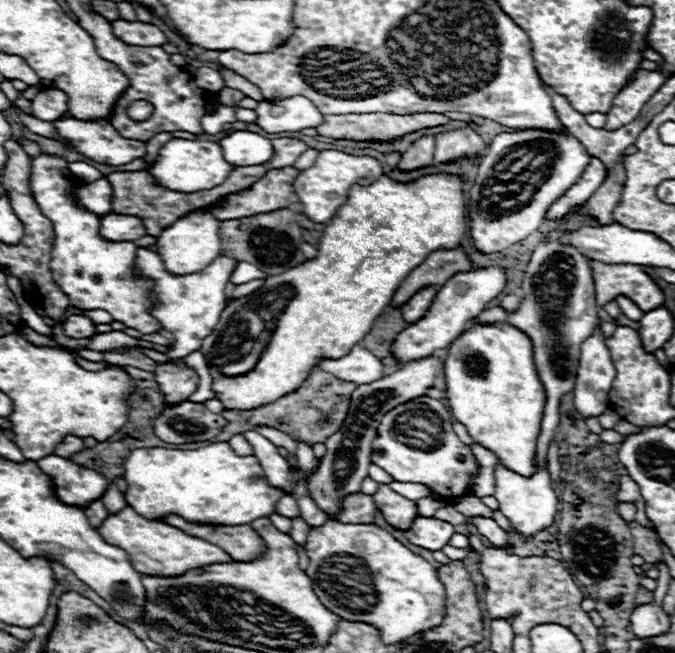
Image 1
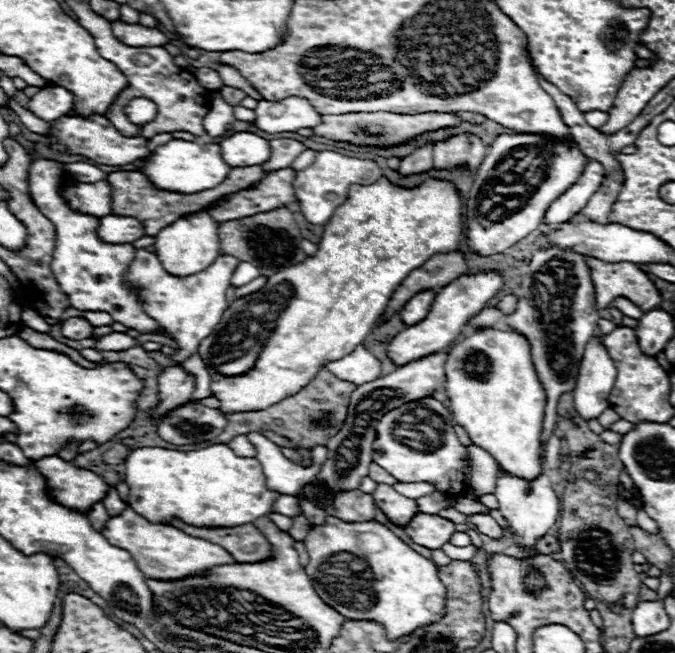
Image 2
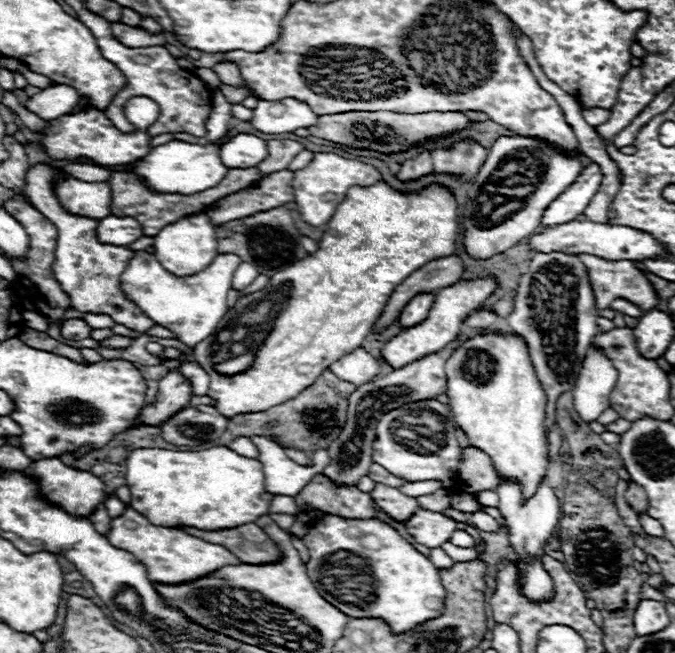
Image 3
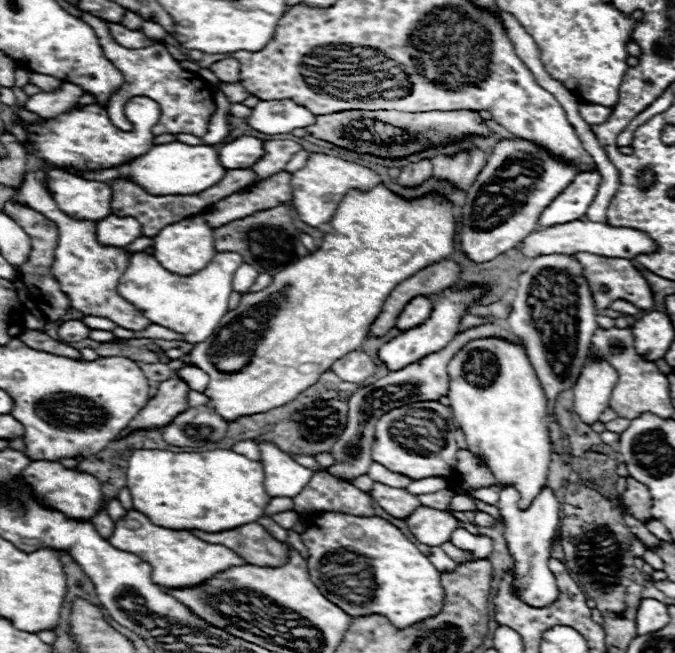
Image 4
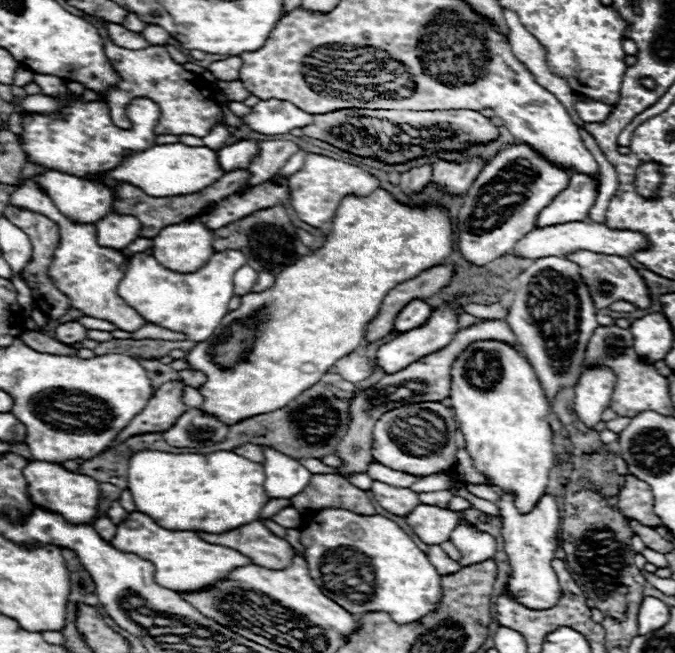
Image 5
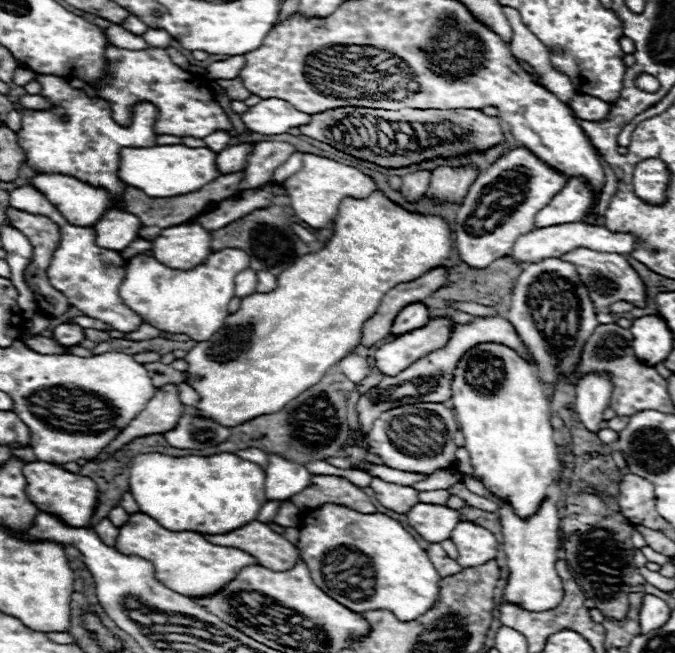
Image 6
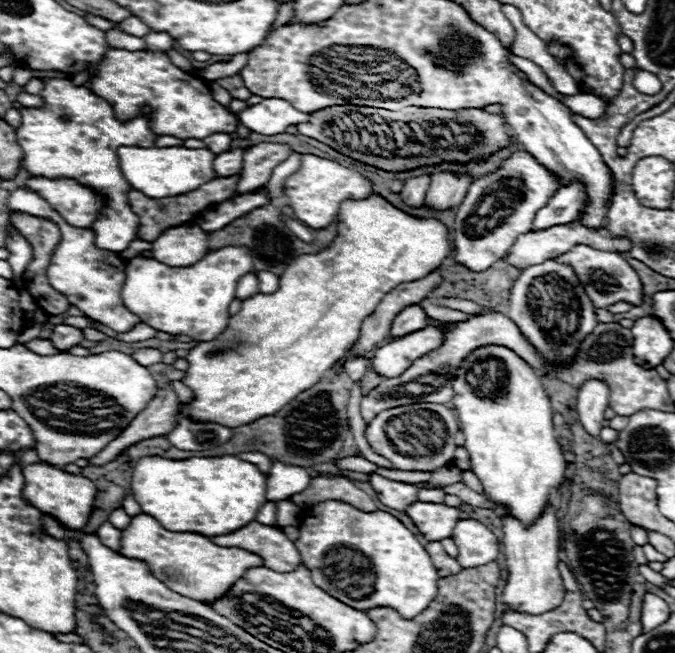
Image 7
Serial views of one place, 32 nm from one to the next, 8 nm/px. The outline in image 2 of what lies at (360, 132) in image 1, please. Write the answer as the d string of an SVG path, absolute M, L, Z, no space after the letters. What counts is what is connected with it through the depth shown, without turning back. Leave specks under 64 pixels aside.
M352 112L352 114L326 114L322 116L322 122L314 126L312 130L318 136L330 138L330 140L350 140L354 144L368 144L368 142L404 142L410 136L452 126L458 124L460 118L454 118L452 114L440 114L440 112L424 112L424 114L392 114L392 112Z

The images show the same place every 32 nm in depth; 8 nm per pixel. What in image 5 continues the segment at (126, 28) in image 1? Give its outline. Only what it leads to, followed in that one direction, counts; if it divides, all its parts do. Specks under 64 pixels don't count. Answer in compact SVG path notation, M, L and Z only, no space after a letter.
M108 24L108 34L110 34L114 44L118 44L122 48L128 48L128 50L142 50L142 48L150 46L148 40L142 34L130 32L122 24Z

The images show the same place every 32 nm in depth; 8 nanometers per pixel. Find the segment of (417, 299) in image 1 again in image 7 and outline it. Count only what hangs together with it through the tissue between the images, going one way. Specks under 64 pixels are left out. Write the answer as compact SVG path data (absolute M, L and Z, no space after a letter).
M414 304L414 306L404 308L394 318L394 324L392 324L390 334L396 336L396 338L400 338L400 336L404 336L408 332L416 332L418 328L424 328L426 324L428 324L428 314L418 304Z

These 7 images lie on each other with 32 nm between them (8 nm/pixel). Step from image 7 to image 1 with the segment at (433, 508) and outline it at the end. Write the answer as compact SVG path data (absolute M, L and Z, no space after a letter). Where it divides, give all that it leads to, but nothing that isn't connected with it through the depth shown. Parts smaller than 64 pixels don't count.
M416 516L412 526L406 530L404 536L408 538L410 544L426 548L430 552L436 552L436 550L442 550L448 544L452 534L454 534L452 524L436 520L436 518Z

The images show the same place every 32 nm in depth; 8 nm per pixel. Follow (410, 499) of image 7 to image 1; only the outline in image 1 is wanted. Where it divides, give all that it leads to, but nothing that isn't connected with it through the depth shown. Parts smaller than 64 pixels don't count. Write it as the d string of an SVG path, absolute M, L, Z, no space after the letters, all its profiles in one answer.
M380 484L378 492L374 494L374 502L378 510L382 512L384 520L394 526L396 530L408 530L412 520L418 516L416 514L416 502L400 496L386 484Z

